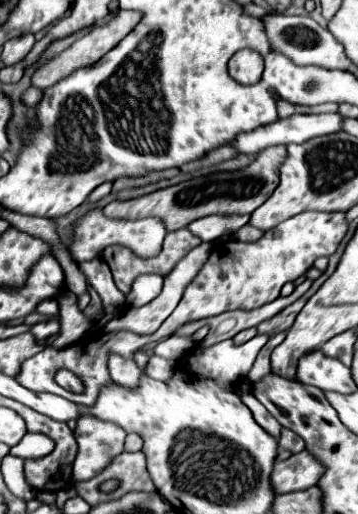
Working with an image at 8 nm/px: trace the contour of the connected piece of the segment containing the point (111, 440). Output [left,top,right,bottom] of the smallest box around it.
[73,417,127,481]

